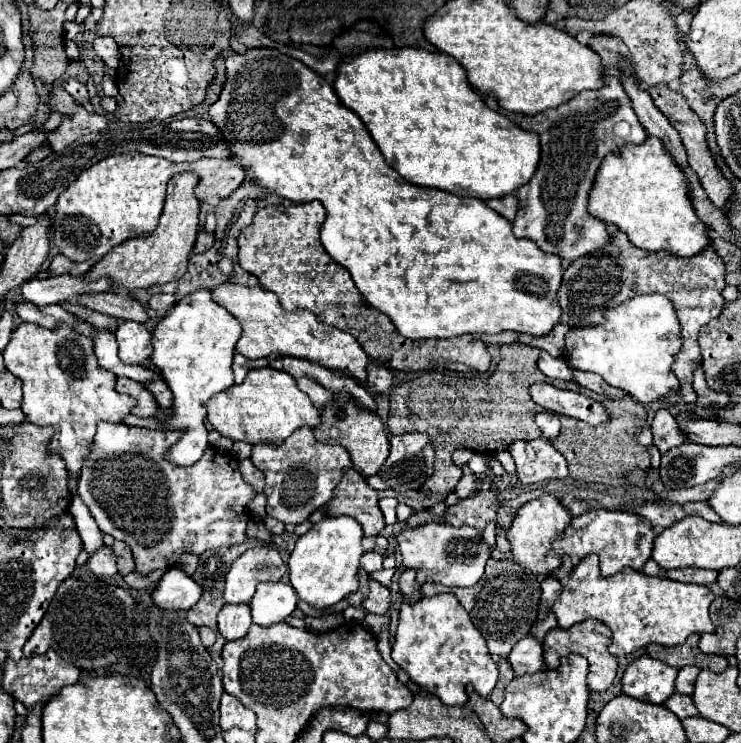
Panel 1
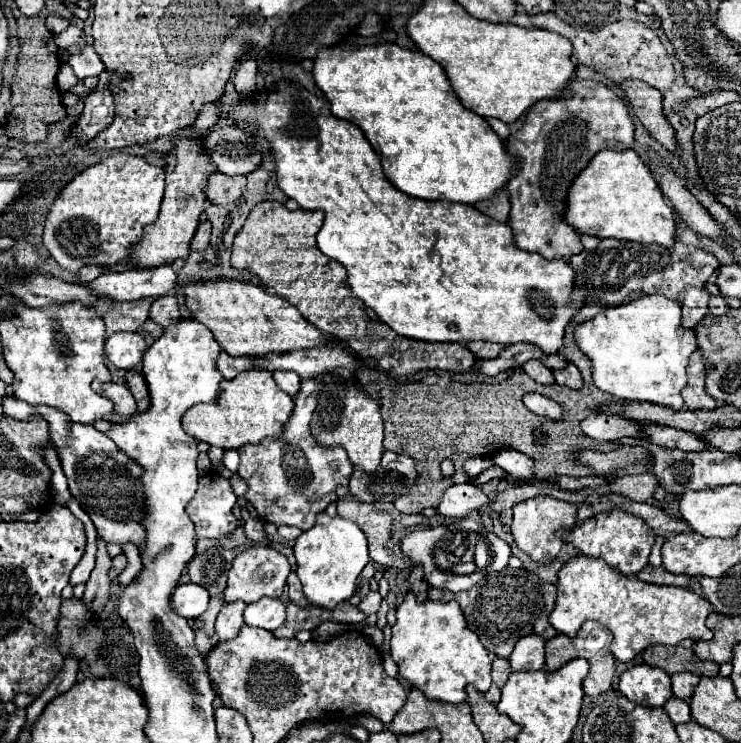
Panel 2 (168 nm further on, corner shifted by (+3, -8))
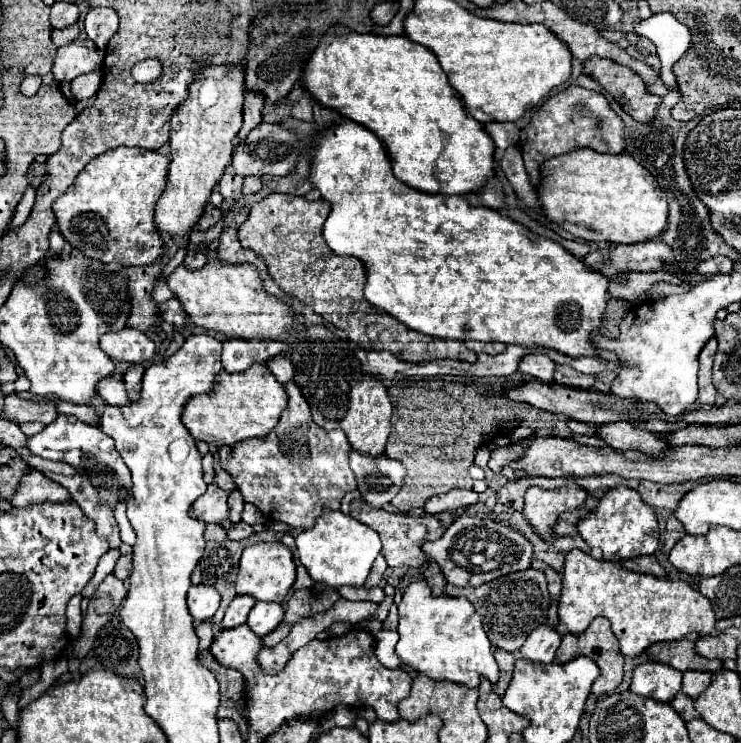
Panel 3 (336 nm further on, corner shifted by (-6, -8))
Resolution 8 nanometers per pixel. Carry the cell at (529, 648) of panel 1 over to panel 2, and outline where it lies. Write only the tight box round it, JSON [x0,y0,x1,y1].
[509,633,545,671]

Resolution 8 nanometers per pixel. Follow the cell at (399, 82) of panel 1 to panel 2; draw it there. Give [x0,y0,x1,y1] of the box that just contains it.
[313,43,513,205]

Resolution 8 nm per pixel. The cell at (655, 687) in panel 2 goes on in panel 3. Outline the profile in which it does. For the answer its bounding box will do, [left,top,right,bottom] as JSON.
[630,663,682,703]

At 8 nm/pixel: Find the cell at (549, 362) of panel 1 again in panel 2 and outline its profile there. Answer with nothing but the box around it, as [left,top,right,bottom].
[523,359,553,385]

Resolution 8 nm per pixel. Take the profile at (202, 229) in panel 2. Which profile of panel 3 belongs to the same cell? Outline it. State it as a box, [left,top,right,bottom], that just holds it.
[198,203,222,231]

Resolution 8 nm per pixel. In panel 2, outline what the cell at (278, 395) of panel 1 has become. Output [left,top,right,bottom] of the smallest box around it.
[181,369,293,449]

